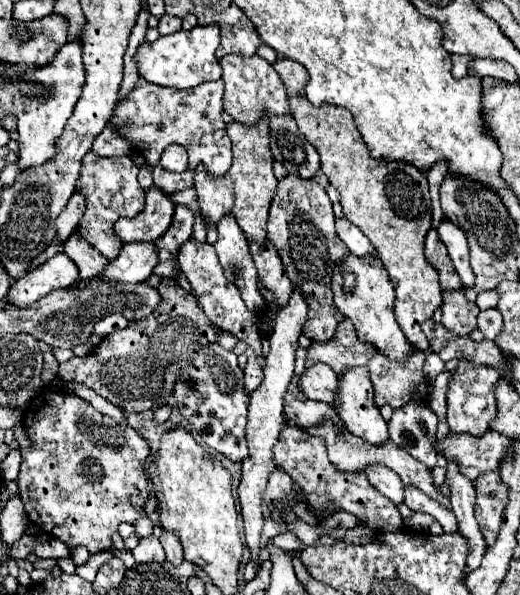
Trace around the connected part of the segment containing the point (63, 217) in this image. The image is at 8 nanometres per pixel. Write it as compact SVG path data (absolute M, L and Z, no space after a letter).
M74 192L68 206L62 210L62 214L56 220L56 230L58 230L58 238L64 242L78 226L78 220L82 218L86 210L86 198L82 198L82 194Z

